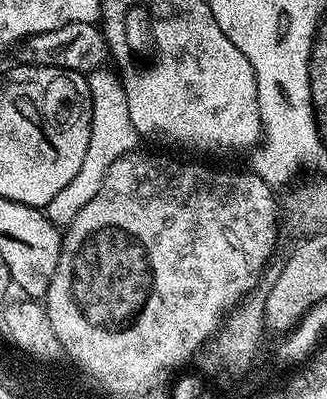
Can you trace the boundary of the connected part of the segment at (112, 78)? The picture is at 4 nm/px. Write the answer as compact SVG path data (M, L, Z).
M102 67L88 74L89 90L91 91L91 139L87 143L87 155L83 155L83 167L79 167L79 175L59 191L59 195L50 197L43 207L46 217L58 227L68 226L91 199L101 186L103 175L123 155L134 152L138 148L139 138L131 121L131 111L127 111L127 95L123 91L120 76L112 68Z

